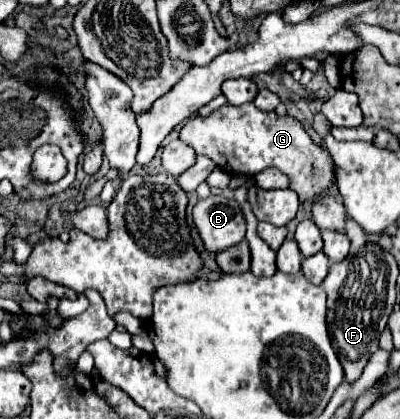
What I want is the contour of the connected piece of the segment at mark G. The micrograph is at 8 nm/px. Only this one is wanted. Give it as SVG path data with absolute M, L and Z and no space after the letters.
M225 104L219 110L213 110L209 116L195 116L181 128L179 138L191 144L197 154L211 158L231 176L255 176L265 168L279 168L289 176L289 186L299 194L301 200L315 200L315 196L325 194L335 178L331 156L327 156L323 146L313 144L295 118L279 118L275 112L263 112L253 104Z

